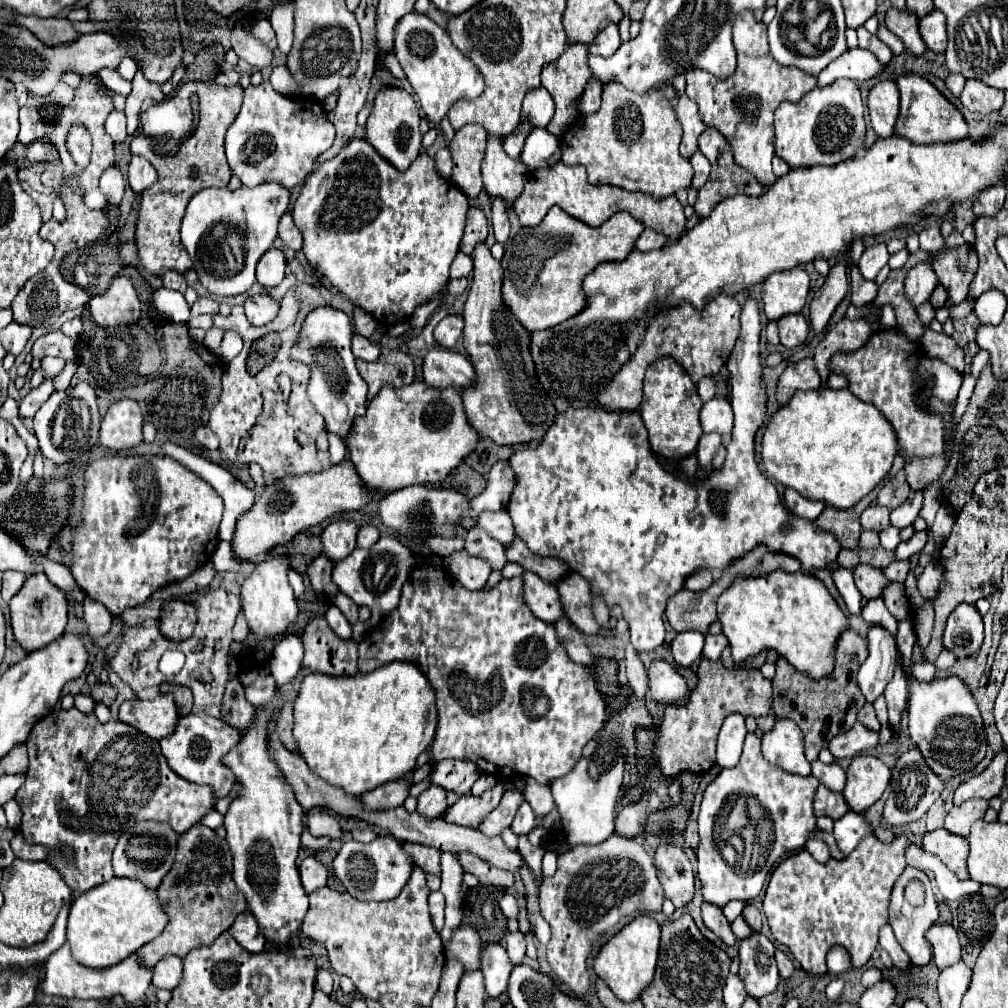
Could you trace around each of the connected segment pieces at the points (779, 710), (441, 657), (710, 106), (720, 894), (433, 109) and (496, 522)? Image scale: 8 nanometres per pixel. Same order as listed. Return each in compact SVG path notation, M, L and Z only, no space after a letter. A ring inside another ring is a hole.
M846 629L838 637L838 645L834 649L834 673L830 677L814 679L806 673L800 673L794 669L784 657L776 661L776 675L772 679L772 689L774 689L774 713L780 719L792 719L800 731L804 733L804 749L806 749L806 759L812 763L818 759L820 749L824 749L836 735L846 733L854 723L856 723L856 713L862 709L866 703L856 675L858 667L862 661L868 657L866 649L866 639L860 637L856 631ZM832 707L832 711L830 711Z
M428 561L422 567L416 567L410 575L410 579L404 583L402 587L402 595L400 595L400 603L398 607L384 617L384 623L380 621L378 627L374 627L372 631L368 631L364 635L364 639L360 641L360 659L358 659L358 671L360 673L372 673L378 667L382 667L384 663L396 661L396 659L406 659L414 665L418 665L424 675L430 679L434 691L436 691L436 707L438 707L438 725L436 725L436 735L434 741L430 745L430 753L432 753L432 763L440 763L444 759L460 759L460 761L474 761L478 765L478 769L486 775L494 775L494 777L506 777L506 779L518 779L518 777L532 777L542 785L548 785L550 781L570 773L574 769L574 765L580 761L582 757L582 747L596 737L596 733L602 729L604 719L606 719L606 705L596 689L596 683L590 675L590 671L580 665L574 663L568 655L566 649L562 647L554 625L540 621L538 617L532 615L532 611L524 605L522 599L522 579L514 577L514 579L502 579L500 583L496 583L490 591L468 591L462 585L454 583L454 579L450 579L450 575L440 569L440 567L432 567ZM472 695L480 695L480 709L472 711L466 709L462 705L462 697L472 697Z
M752 11L738 13L732 37L738 53L736 75L730 79L716 79L706 71L692 69L686 73L686 95L698 105L702 123L716 127L726 137L732 147L734 161L748 169L764 187L770 187L776 181L772 173L774 111L782 101L800 101L810 93L816 87L816 77L794 67L782 67L772 59L766 25L758 23Z
M754 733L746 735L738 765L718 773L704 791L700 805L700 845L696 857L706 903L724 907L728 901L750 901L760 895L776 863L788 851L802 847L808 833L816 829L812 801L818 785L820 781L814 775L786 775L770 767L762 757L760 739ZM740 819L746 819L746 823L734 827Z
M408 13L398 21L396 27L396 57L414 87L420 107L426 117L438 123L458 99L476 99L484 91L484 79L480 71L476 71L474 63L466 59L450 41L448 33L436 25L428 15Z
M504 509L498 511L498 513L494 513L494 511L482 511L482 515L476 519L474 525L476 527L482 525L482 529L490 537L494 537L496 541L500 541L504 545L514 539L514 527L510 523L510 515Z

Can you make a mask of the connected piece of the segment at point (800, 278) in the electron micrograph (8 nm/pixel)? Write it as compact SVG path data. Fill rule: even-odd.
M802 267L768 275L762 285L762 303L766 317L770 321L778 321L782 315L800 313L806 305L808 291L810 279Z

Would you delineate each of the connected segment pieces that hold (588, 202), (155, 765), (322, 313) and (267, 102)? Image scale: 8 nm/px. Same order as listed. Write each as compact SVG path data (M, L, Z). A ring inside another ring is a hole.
M556 163L554 167L532 171L528 175L522 195L516 197L512 207L520 219L520 225L534 227L544 219L544 215L548 213L548 209L552 205L562 207L568 215L578 217L580 221L594 225L594 227L602 225L614 211L628 211L644 227L652 227L654 231L666 235L668 239L678 239L686 231L684 209L674 195L658 201L658 199L654 199L646 193L640 193L640 191L626 191L626 189L614 187L614 185L590 185L586 179L586 169L582 165L568 167L564 163Z
M74 707L68 711L52 711L34 725L26 747L30 757L30 767L26 773L28 779L16 793L16 801L22 809L22 821L18 827L20 835L26 843L46 845L52 849L58 843L68 843L74 849L74 861L62 863L60 869L68 887L76 895L78 891L86 893L114 877L112 851L130 825L142 819L152 819L170 823L178 835L184 835L216 809L216 795L212 787L196 785L174 775L160 751L158 741L120 721L100 723L94 713L86 715Z
M316 307L310 311L298 333L298 341L292 347L292 359L310 365L308 399L316 411L324 417L326 429L338 437L346 437L354 417L366 413L366 391L368 385L356 369L354 355L350 351L352 337L350 319L336 307Z
M262 81L260 85L250 85L244 89L244 103L242 111L234 119L234 123L228 127L226 133L226 157L232 173L242 181L244 187L256 187L266 181L276 181L288 191L302 185L304 179L312 173L316 157L330 149L334 143L334 125L328 121L326 111L318 101L310 101L304 97L286 97L272 89L268 81Z

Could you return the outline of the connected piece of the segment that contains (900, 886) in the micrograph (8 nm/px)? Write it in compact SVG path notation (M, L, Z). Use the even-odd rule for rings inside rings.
M906 867L904 869L904 873L898 877L898 881L894 883L894 891L892 891L892 901L890 901L890 925L892 925L892 929L894 929L894 935L896 935L896 941L902 945L902 949L908 953L908 957L910 957L910 963L912 965L918 965L918 967L924 967L924 965L928 965L930 963L930 959L932 959L932 945L928 943L928 939L926 939L926 931L934 925L934 923L938 923L938 905L936 905L936 899L934 899L934 893L932 893L932 885L930 885L930 879L928 879L928 875L924 873L924 871L920 871L920 869L914 869L914 867ZM912 879L920 879L922 883L924 883L924 887L926 887L926 901L924 901L924 905L920 905L920 907L906 907L906 901L904 901L904 887L908 885L908 881L912 881Z

